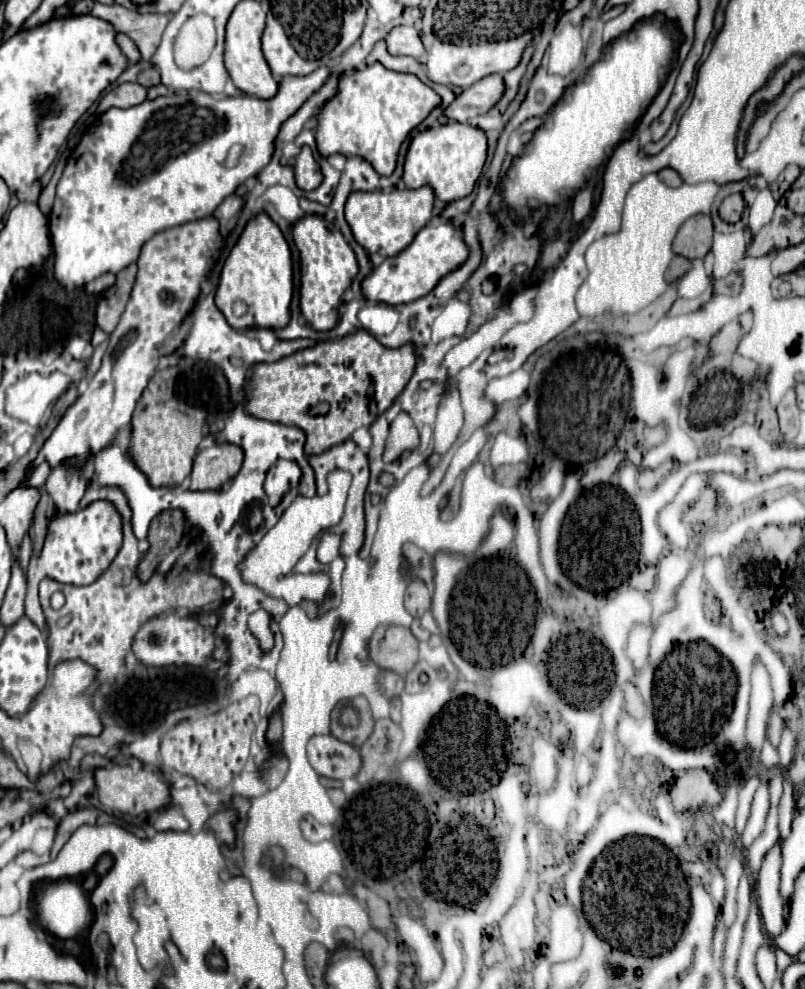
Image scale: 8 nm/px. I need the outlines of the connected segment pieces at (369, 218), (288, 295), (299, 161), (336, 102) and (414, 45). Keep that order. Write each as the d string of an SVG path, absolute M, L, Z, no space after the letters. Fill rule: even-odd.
M430 185L420 189L394 189L392 193L370 191L352 193L346 203L346 221L354 233L354 239L370 253L392 257L408 247L414 235L430 221L434 209L434 193Z
M260 213L254 217L238 243L230 251L216 291L216 305L224 313L228 325L238 331L248 329L282 329L290 321L290 303L294 295L294 271L292 271L292 253L290 247L278 229L278 225L266 215ZM236 301L246 303L246 313L242 317L232 317L232 305Z
M304 145L300 155L296 157L294 173L296 173L296 185L302 191L312 191L322 183L324 177L322 177L322 171L320 171L320 165L316 163L312 149L308 145Z
M380 63L340 77L338 93L318 113L316 141L318 151L328 157L334 153L364 157L380 175L392 175L404 139L416 129L434 107L442 103L440 95L424 85L416 75L396 73Z
M400 25L400 27L392 29L386 37L386 43L388 43L388 51L392 55L410 55L416 59L420 59L424 55L424 45L420 41L416 27Z

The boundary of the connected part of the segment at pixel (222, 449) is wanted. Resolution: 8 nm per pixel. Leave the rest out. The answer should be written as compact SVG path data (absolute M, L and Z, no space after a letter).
M214 443L212 447L200 449L194 459L190 489L194 491L220 489L224 483L236 477L242 459L244 459L244 451L238 445Z

